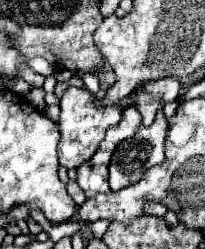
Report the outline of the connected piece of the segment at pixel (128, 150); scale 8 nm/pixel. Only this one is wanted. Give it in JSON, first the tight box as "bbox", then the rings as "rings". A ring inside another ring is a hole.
{"bbox":[110,111,168,191],"rings":[[[158,111],[156,121],[150,127],[140,127],[130,139],[118,143],[110,161],[110,189],[120,191],[140,181],[144,167],[154,167],[164,161],[168,121]]]}

